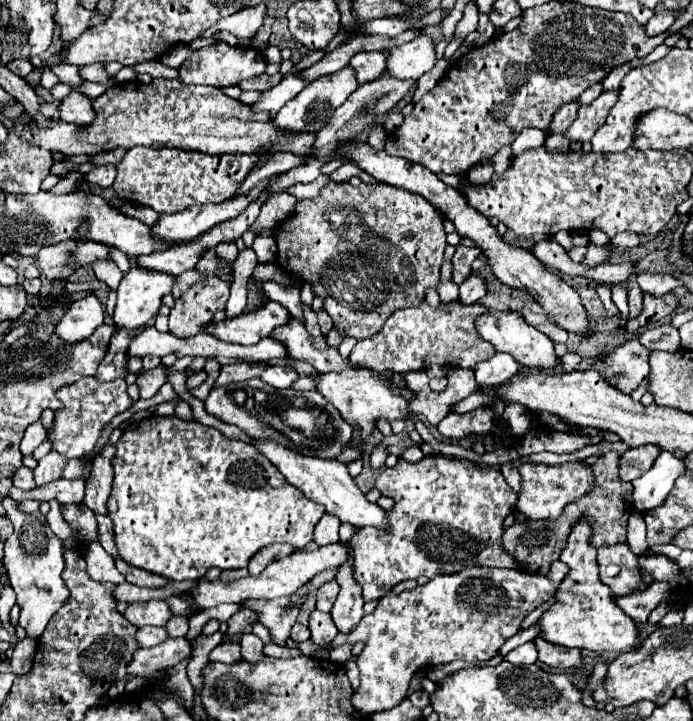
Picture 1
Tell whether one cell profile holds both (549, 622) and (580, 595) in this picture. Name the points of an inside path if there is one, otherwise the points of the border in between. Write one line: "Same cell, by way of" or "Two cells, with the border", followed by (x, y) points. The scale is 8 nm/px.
Same cell, by way of (569, 615)

